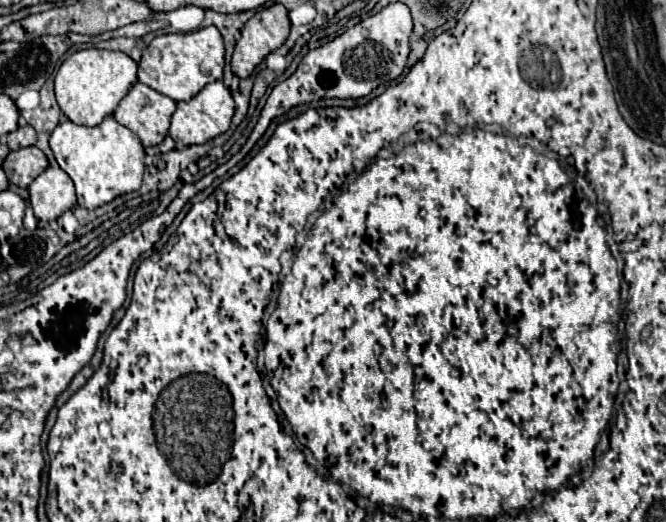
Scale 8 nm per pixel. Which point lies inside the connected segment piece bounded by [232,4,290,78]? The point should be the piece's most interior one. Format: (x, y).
(268, 29)

